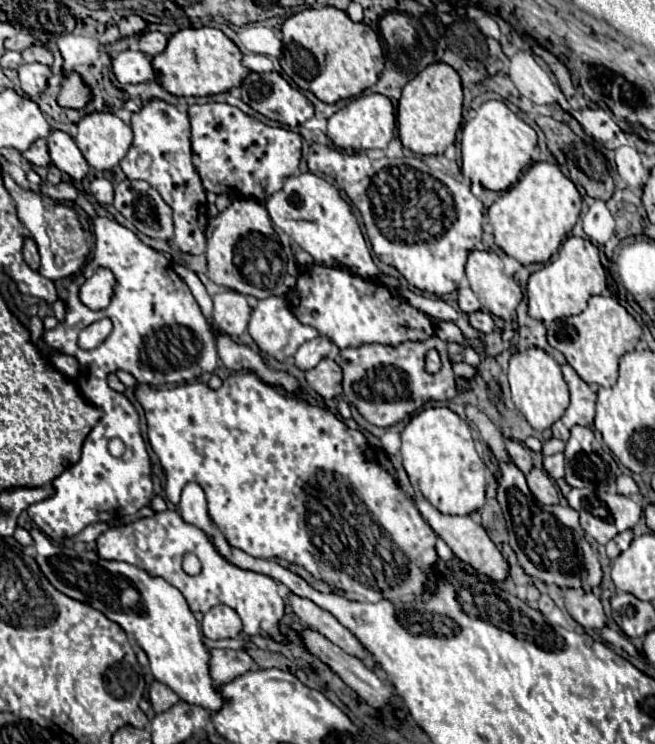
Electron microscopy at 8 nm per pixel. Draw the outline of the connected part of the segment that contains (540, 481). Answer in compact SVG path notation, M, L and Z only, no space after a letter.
M532 468L532 472L526 476L530 492L542 502L542 504L558 504L558 492L548 478L548 474L542 468Z

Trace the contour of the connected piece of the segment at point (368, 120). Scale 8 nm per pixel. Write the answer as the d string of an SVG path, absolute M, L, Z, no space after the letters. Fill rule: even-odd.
M362 94L352 98L344 108L340 108L332 118L328 118L328 138L338 148L354 148L354 150L384 150L388 142L394 138L396 116L392 102L382 94Z

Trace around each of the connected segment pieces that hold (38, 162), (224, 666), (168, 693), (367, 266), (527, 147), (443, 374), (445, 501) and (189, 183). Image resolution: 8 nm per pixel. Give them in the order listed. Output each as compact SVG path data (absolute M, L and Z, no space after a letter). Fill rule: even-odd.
M36 140L22 156L32 164L32 166L48 166L50 164L50 154L48 154L48 144L46 140Z
M208 648L208 654L210 654L210 678L216 684L230 682L236 676L254 668L254 660L244 650Z
M152 682L152 686L150 686L150 704L152 704L152 708L154 708L156 714L166 712L166 710L172 708L178 700L180 700L180 698L178 698L168 686L164 686L164 684L160 684L160 682Z
M312 172L288 178L282 190L276 192L266 202L266 210L278 228L290 234L296 240L296 244L300 244L308 254L312 254L316 264L342 266L366 280L374 280L382 276L382 272L376 268L368 252L356 216L352 214L350 206L342 200L338 190L332 184L328 184L324 178Z
M488 100L462 128L462 174L468 176L470 182L480 182L488 190L508 190L512 184L518 182L522 170L532 164L530 156L534 148L536 132L504 102Z
M432 336L426 342L404 342L398 348L382 344L364 344L358 348L338 350L334 362L342 368L344 374L344 396L358 412L374 426L388 428L402 422L406 416L422 410L430 400L448 402L458 396L456 378L452 364L448 360L448 346L438 336ZM430 348L436 348L442 358L442 368L438 374L428 374L424 370L424 356Z
M446 406L438 408L426 408L410 418L406 428L402 430L402 460L404 469L410 482L415 482L418 492L442 514L456 514L456 516L466 516L470 512L482 510L486 496L486 464L480 460L476 448L474 448L474 438L470 432L468 422L464 422L456 412L452 412Z
M162 100L146 102L140 112L132 114L132 132L134 140L128 154L122 158L120 168L130 180L144 180L156 188L172 208L174 236L170 246L178 248L184 254L204 254L206 250L206 192L202 182L192 166L192 148L190 148L190 122L188 114L178 112L174 106Z

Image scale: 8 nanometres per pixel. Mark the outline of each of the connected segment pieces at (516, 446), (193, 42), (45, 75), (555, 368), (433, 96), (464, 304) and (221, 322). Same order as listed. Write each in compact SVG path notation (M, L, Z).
M506 440L506 448L508 448L508 454L510 454L512 462L514 462L524 474L528 474L530 468L532 468L532 454L530 454L530 450L526 450L520 442L514 442L514 440Z
M216 28L178 30L168 38L164 52L150 58L150 64L156 70L156 80L164 84L162 88L174 96L220 94L240 86L248 74L248 68L242 66L242 52L238 46Z
M20 64L18 66L18 76L20 76L22 90L28 96L36 96L46 88L48 78L52 76L52 72L44 64Z
M530 348L526 352L514 354L510 358L508 382L510 382L514 406L524 414L526 422L534 430L542 432L542 430L550 428L556 420L560 420L564 416L564 410L568 408L568 386L562 378L560 366L544 350Z
M448 64L426 66L402 90L398 102L398 136L400 142L416 154L444 154L454 144L462 122L463 88L461 79Z
M460 288L458 290L458 306L460 306L460 310L464 314L472 314L472 312L476 312L476 310L482 308L480 302L478 302L478 298L476 298L476 294L470 288Z
M226 290L222 294L216 294L212 298L212 302L214 302L214 310L212 310L214 324L222 332L226 332L234 338L240 336L246 330L246 326L250 322L250 312L252 312L252 308L246 304L244 296L234 290Z

